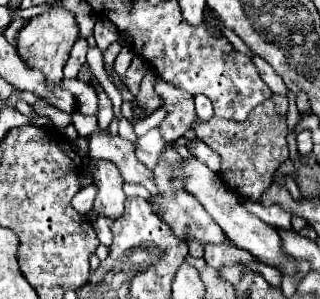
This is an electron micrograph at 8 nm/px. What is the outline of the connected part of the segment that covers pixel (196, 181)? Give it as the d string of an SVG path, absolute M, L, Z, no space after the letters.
M194 158L192 160L184 160L182 168L176 170L176 172L184 178L188 192L194 194L200 200L200 204L216 220L216 224L226 232L226 236L232 240L232 244L236 244L242 250L248 250L260 262L266 262L266 264L272 264L272 266L284 270L284 274L294 274L296 272L296 268L294 268L296 262L282 252L282 244L280 244L278 232L270 224L258 220L254 214L248 214L248 210L242 204L236 202L234 192L230 192L224 184L216 184L216 174L212 174L206 168L206 164L202 164L200 160L194 160Z

